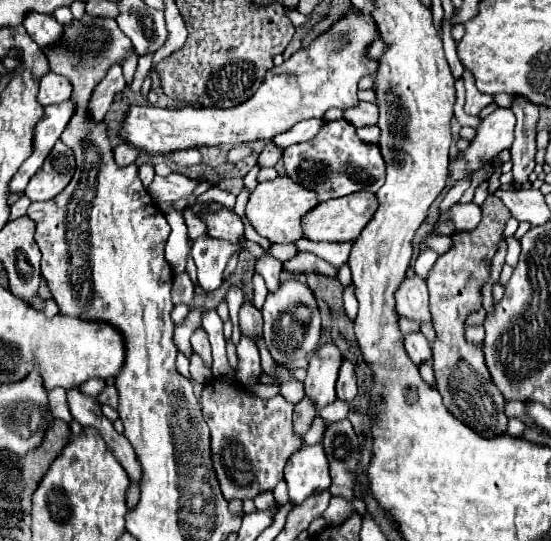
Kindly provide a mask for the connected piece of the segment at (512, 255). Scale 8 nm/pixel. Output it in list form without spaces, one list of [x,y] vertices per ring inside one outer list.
[[[513,235],[505,237],[505,241],[507,241],[507,259],[505,259],[505,263],[509,263],[511,267],[515,267],[517,259],[519,259],[519,253],[521,253],[521,243]]]

